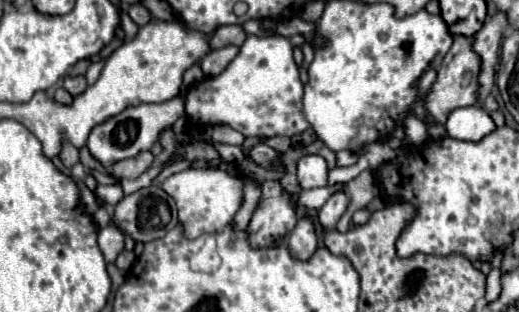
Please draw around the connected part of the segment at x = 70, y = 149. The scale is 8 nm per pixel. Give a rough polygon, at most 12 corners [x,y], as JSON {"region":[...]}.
{"region":[[63,143],[59,159],[67,169],[79,163],[79,149]]}

